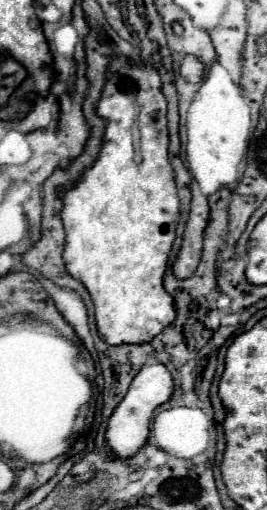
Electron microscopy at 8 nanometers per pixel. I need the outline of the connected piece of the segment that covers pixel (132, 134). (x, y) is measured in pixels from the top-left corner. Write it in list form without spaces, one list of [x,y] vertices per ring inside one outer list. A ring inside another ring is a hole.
[[[114,57],[106,75],[108,81],[96,109],[98,115],[108,121],[100,155],[96,163],[84,173],[82,181],[64,193],[64,263],[66,271],[88,289],[96,309],[98,333],[108,345],[150,343],[176,319],[172,295],[164,291],[164,273],[178,221],[174,171],[168,161],[166,99],[160,89],[158,73],[150,67],[134,69],[126,57]]]

